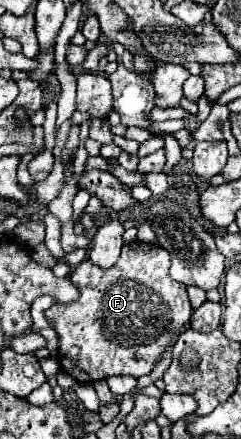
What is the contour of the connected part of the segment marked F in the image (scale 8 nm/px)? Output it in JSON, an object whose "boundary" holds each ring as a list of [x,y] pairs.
{"boundary":[[[139,241],[123,245],[119,261],[109,269],[101,269],[89,259],[81,261],[71,273],[71,281],[77,285],[79,297],[73,303],[55,303],[45,311],[45,317],[53,323],[53,329],[59,337],[61,371],[79,383],[93,383],[113,375],[149,375],[169,345],[173,333],[191,317],[191,303],[185,285],[171,279],[169,267],[171,257],[165,249]]]}

